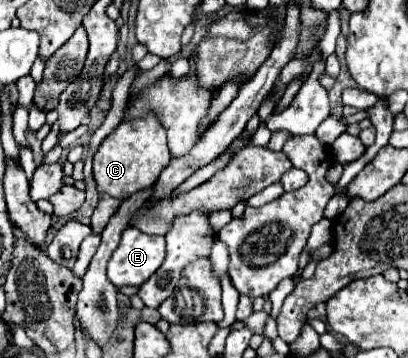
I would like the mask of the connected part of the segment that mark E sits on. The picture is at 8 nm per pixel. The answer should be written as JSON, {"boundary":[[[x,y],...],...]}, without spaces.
{"boundary":[[[128,227],[122,233],[120,245],[108,261],[108,279],[116,287],[140,287],[162,265],[166,241],[158,235],[146,235],[140,229]]]}

